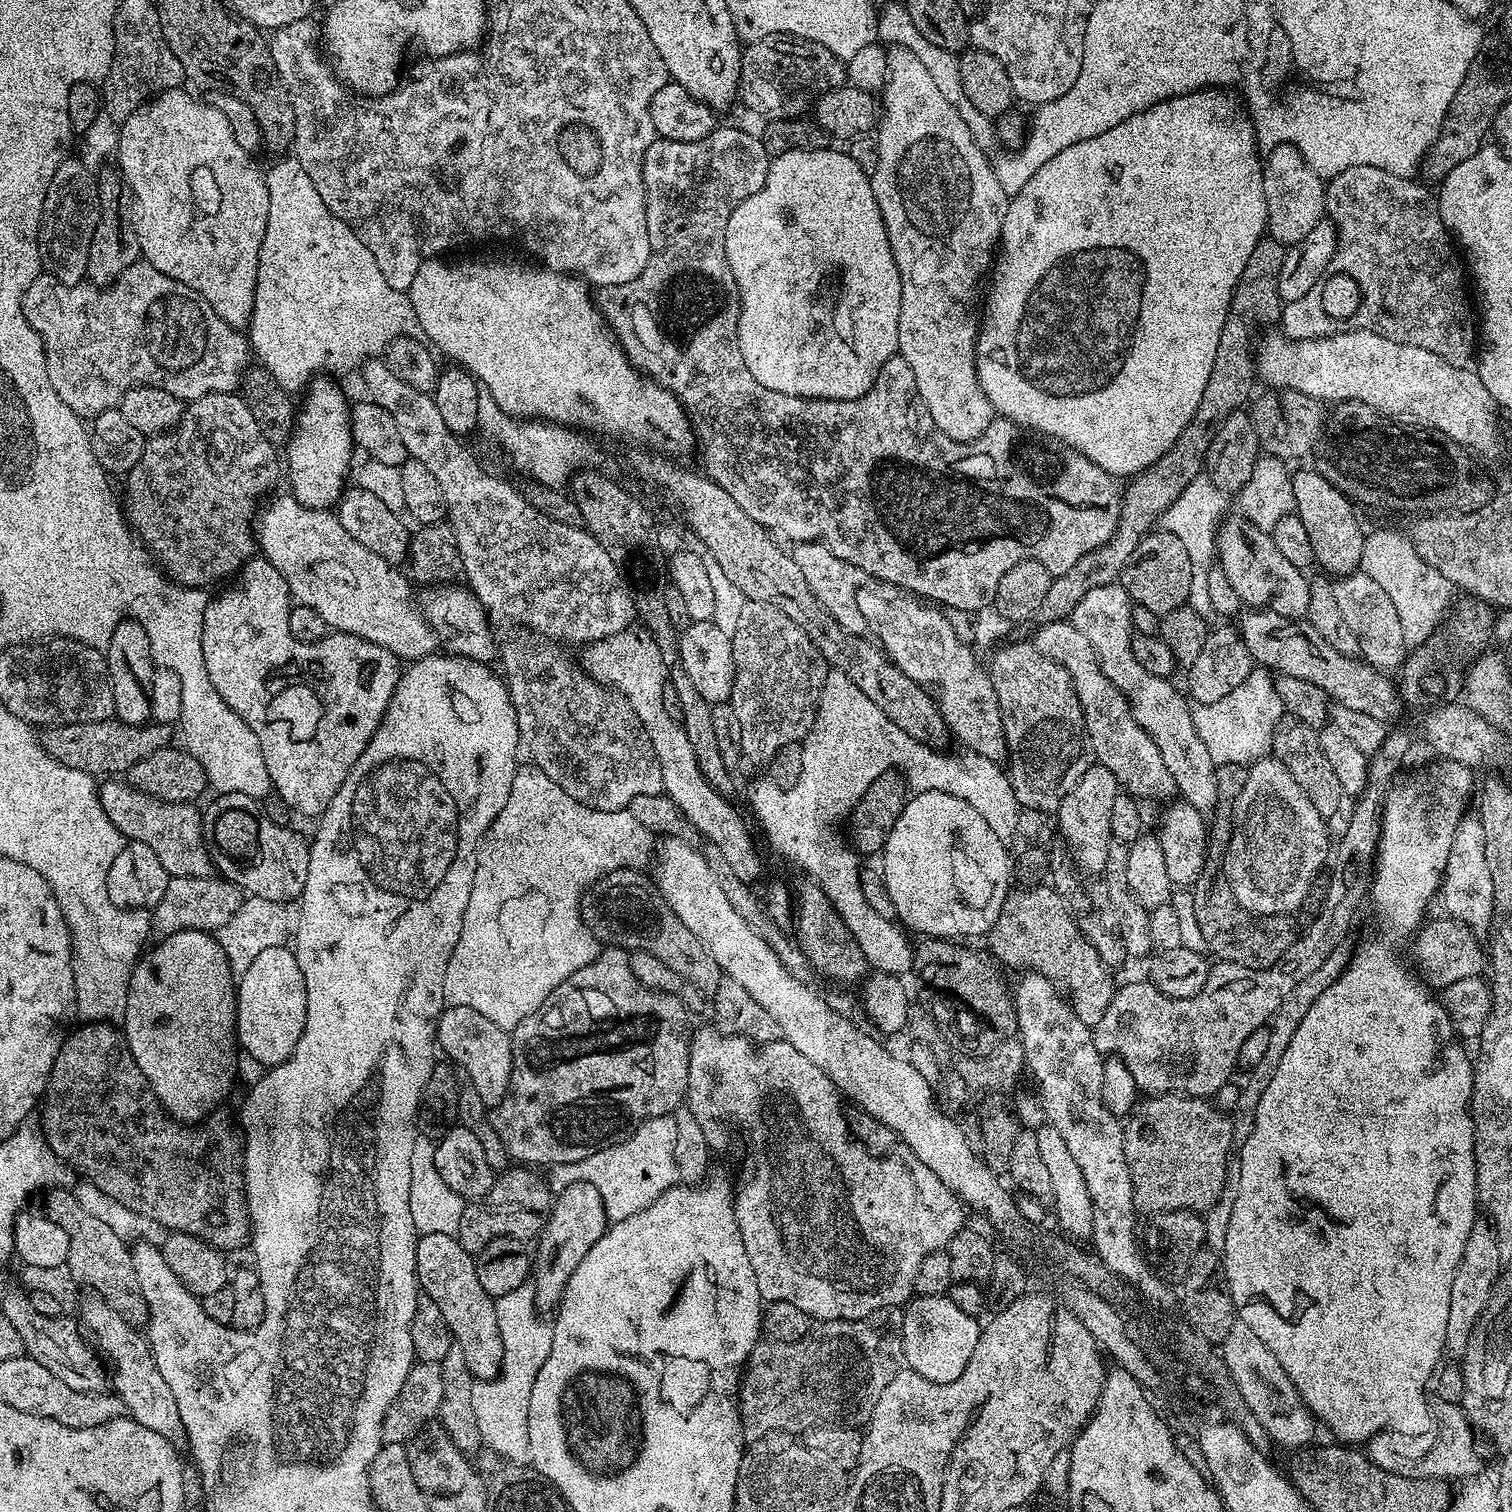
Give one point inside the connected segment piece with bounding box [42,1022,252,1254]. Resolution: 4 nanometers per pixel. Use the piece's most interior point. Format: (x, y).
(101, 1116)

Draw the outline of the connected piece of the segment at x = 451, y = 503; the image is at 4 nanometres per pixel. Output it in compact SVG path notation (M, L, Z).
M373 358L364 361L359 369L358 375L364 379L364 388L368 391L367 399L371 403L382 406L382 410L390 410L390 418L394 418L394 426L398 426L398 434L402 438L402 442L406 442L406 450L409 457L418 462L422 462L422 466L426 466L430 470L430 474L434 474L434 479L438 481L438 487L442 490L442 498L446 509L446 520L452 529L454 538L456 539L456 549L460 555L460 568L462 576L465 576L467 587L477 593L480 601L484 606L484 611L488 614L490 622L493 620L502 620L502 622L516 622L516 620L524 620L528 618L530 622L544 622L544 620L568 620L566 624L570 626L570 618L572 622L577 623L601 623L602 626L610 626L610 624L629 624L637 619L636 603L632 600L632 593L627 584L624 582L623 576L620 575L618 566L614 566L614 562L610 558L610 554L606 554L604 547L593 538L592 533L587 528L575 528L574 526L566 526L562 522L558 522L554 518L550 518L546 514L542 514L529 502L527 495L523 491L516 492L516 488L512 484L507 484L500 476L488 472L485 476L479 476L476 471L479 470L480 464L476 461L471 450L464 445L465 441L461 437L455 436L450 430L450 426L446 426L446 422L442 418L442 413L438 411L435 399L427 392L419 392L414 390L414 386L406 386L406 382L402 382L402 378L394 375L394 370L390 370L390 366L383 358Z

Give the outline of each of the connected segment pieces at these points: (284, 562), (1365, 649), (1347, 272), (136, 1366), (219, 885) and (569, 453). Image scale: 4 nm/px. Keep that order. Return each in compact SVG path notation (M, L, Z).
M290 494L275 496L271 497L273 500L264 509L259 509L258 519L254 524L254 540L259 551L288 583L288 591L296 604L305 604L316 610L325 619L329 629L354 634L358 638L378 642L378 646L386 646L386 650L393 652L402 662L420 660L437 651L436 632L428 624L428 619L424 617L414 596L412 600L413 585L409 577L405 573L404 577L396 569L399 567L395 563L382 559L374 554L374 550L366 550L362 542L354 542L354 538L346 534L335 511L307 508Z
M1361 570L1339 577L1333 583L1332 589L1337 605L1342 609L1346 626L1350 626L1350 630L1353 630L1358 638L1361 657L1381 671L1397 671L1407 658L1408 645L1406 646L1404 630L1406 622L1398 611L1393 596Z
M1350 166L1350 170L1342 170L1342 174L1331 177L1327 181L1324 189L1324 206L1327 219L1331 220L1337 227L1336 253L1330 262L1330 266L1326 266L1322 278L1318 278L1314 290L1310 290L1308 296L1287 301L1283 305L1279 323L1281 325L1284 324L1282 332L1287 339L1293 342L1298 340L1314 340L1333 336L1336 332L1370 330L1371 332L1382 334L1394 342L1402 342L1410 346L1422 346L1422 350L1430 350L1434 354L1438 354L1438 358L1450 362L1455 368L1467 368L1473 363L1474 357L1478 352L1478 320L1474 315L1473 301L1472 304L1468 301L1470 288L1466 283L1466 272L1462 267L1461 257L1454 247L1453 237L1450 235L1446 225L1442 222L1442 214L1440 213L1437 197L1433 193L1431 196L1422 185L1415 184L1416 182L1415 179L1406 176L1390 174L1384 168L1379 168L1378 166Z
M98 1298L88 1299L92 1300L86 1301L81 1306L79 1319L94 1344L94 1339L96 1339L95 1347L103 1353L106 1360L106 1355L108 1355L110 1384L111 1387L112 1384L116 1387L113 1388L115 1395L119 1396L120 1401L124 1403L127 1415L142 1426L146 1426L146 1430L154 1430L154 1434L162 1434L162 1438L166 1438L174 1445L179 1445L184 1440L182 1418L178 1414L174 1394L170 1394L170 1386L166 1386L162 1374L158 1374L158 1366L154 1362L147 1339L141 1333L139 1336L136 1333L139 1331L133 1325L118 1318L118 1314L114 1314L114 1310L110 1310L110 1306L106 1306Z
M219 875L211 876L173 876L166 886L166 894L150 912L150 924L160 931L161 937L182 930L217 933L238 910L242 899L241 889Z
M478 383L478 428L490 439L497 440L516 459L517 466L532 475L533 481L548 488L567 485L577 472L595 465L592 463L600 456L599 450L590 441L572 432L576 430L571 427L506 414L506 410L494 402L490 390L481 383Z

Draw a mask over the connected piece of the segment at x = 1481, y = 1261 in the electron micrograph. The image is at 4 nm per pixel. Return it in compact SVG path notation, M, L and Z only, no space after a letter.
M1477 1219L1476 1225L1470 1230L1470 1238L1466 1238L1466 1250L1456 1267L1454 1274L1454 1286L1450 1286L1450 1319L1444 1324L1444 1346L1449 1353L1462 1354L1468 1348L1472 1337L1472 1331L1476 1329L1478 1318L1482 1310L1486 1308L1492 1297L1492 1291L1496 1288L1496 1282L1502 1275L1502 1257L1500 1247L1496 1241L1496 1229L1487 1219Z

